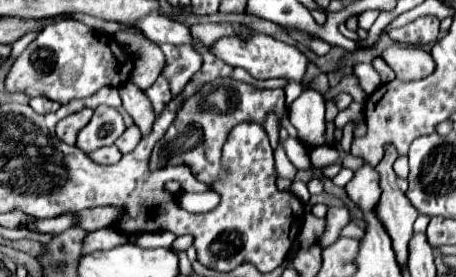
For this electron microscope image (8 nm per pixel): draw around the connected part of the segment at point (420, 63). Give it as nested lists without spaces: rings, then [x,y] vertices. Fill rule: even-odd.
[[[389,47],[381,53],[387,65],[395,71],[399,81],[417,81],[427,77],[437,67],[431,53],[421,47]]]

